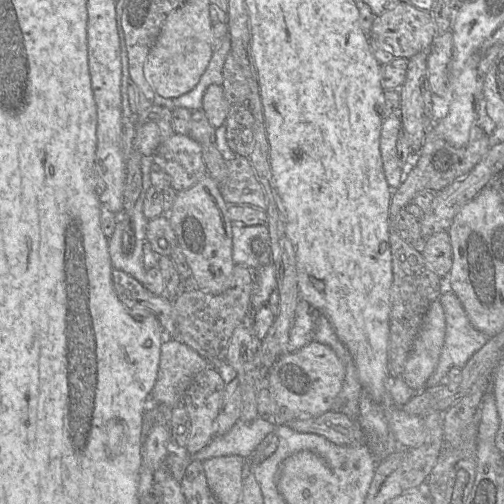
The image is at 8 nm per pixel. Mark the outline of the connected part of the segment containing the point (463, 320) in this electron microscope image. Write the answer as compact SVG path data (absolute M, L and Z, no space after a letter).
M444 289L439 299L446 322L445 339L436 369L426 387L440 384L451 368L464 367L489 339L471 324L461 301L453 291Z

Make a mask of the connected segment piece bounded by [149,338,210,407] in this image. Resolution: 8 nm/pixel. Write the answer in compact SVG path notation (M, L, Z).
M169 338L161 345L157 378L149 400L157 406L176 406L195 375L208 367L210 363L196 351Z

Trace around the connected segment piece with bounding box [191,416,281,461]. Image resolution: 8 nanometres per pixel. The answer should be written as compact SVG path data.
M260 416L251 422L244 422L243 420L239 419L226 433L221 436L214 436L213 439L204 448L194 454L191 454L192 460L204 461L210 458L228 455L238 455L244 459L248 459L268 434L274 432L278 438L278 433L276 433L276 430L279 427L281 427L281 425L276 425L273 421L268 421Z

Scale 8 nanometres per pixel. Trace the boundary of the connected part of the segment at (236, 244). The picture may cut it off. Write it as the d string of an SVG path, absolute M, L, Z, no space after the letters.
M232 223L232 235L232 257L235 265L242 265L251 269L259 268L258 254L253 251L252 242L260 240L264 244L264 247L266 243L270 243L267 225L246 226Z

